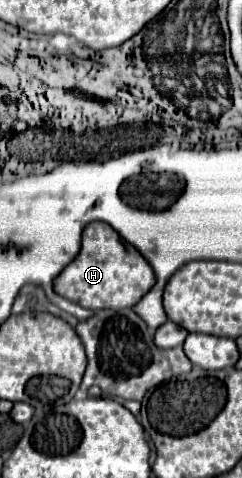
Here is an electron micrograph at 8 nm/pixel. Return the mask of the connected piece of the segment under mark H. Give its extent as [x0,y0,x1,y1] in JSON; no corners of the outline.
[54,221,154,311]

